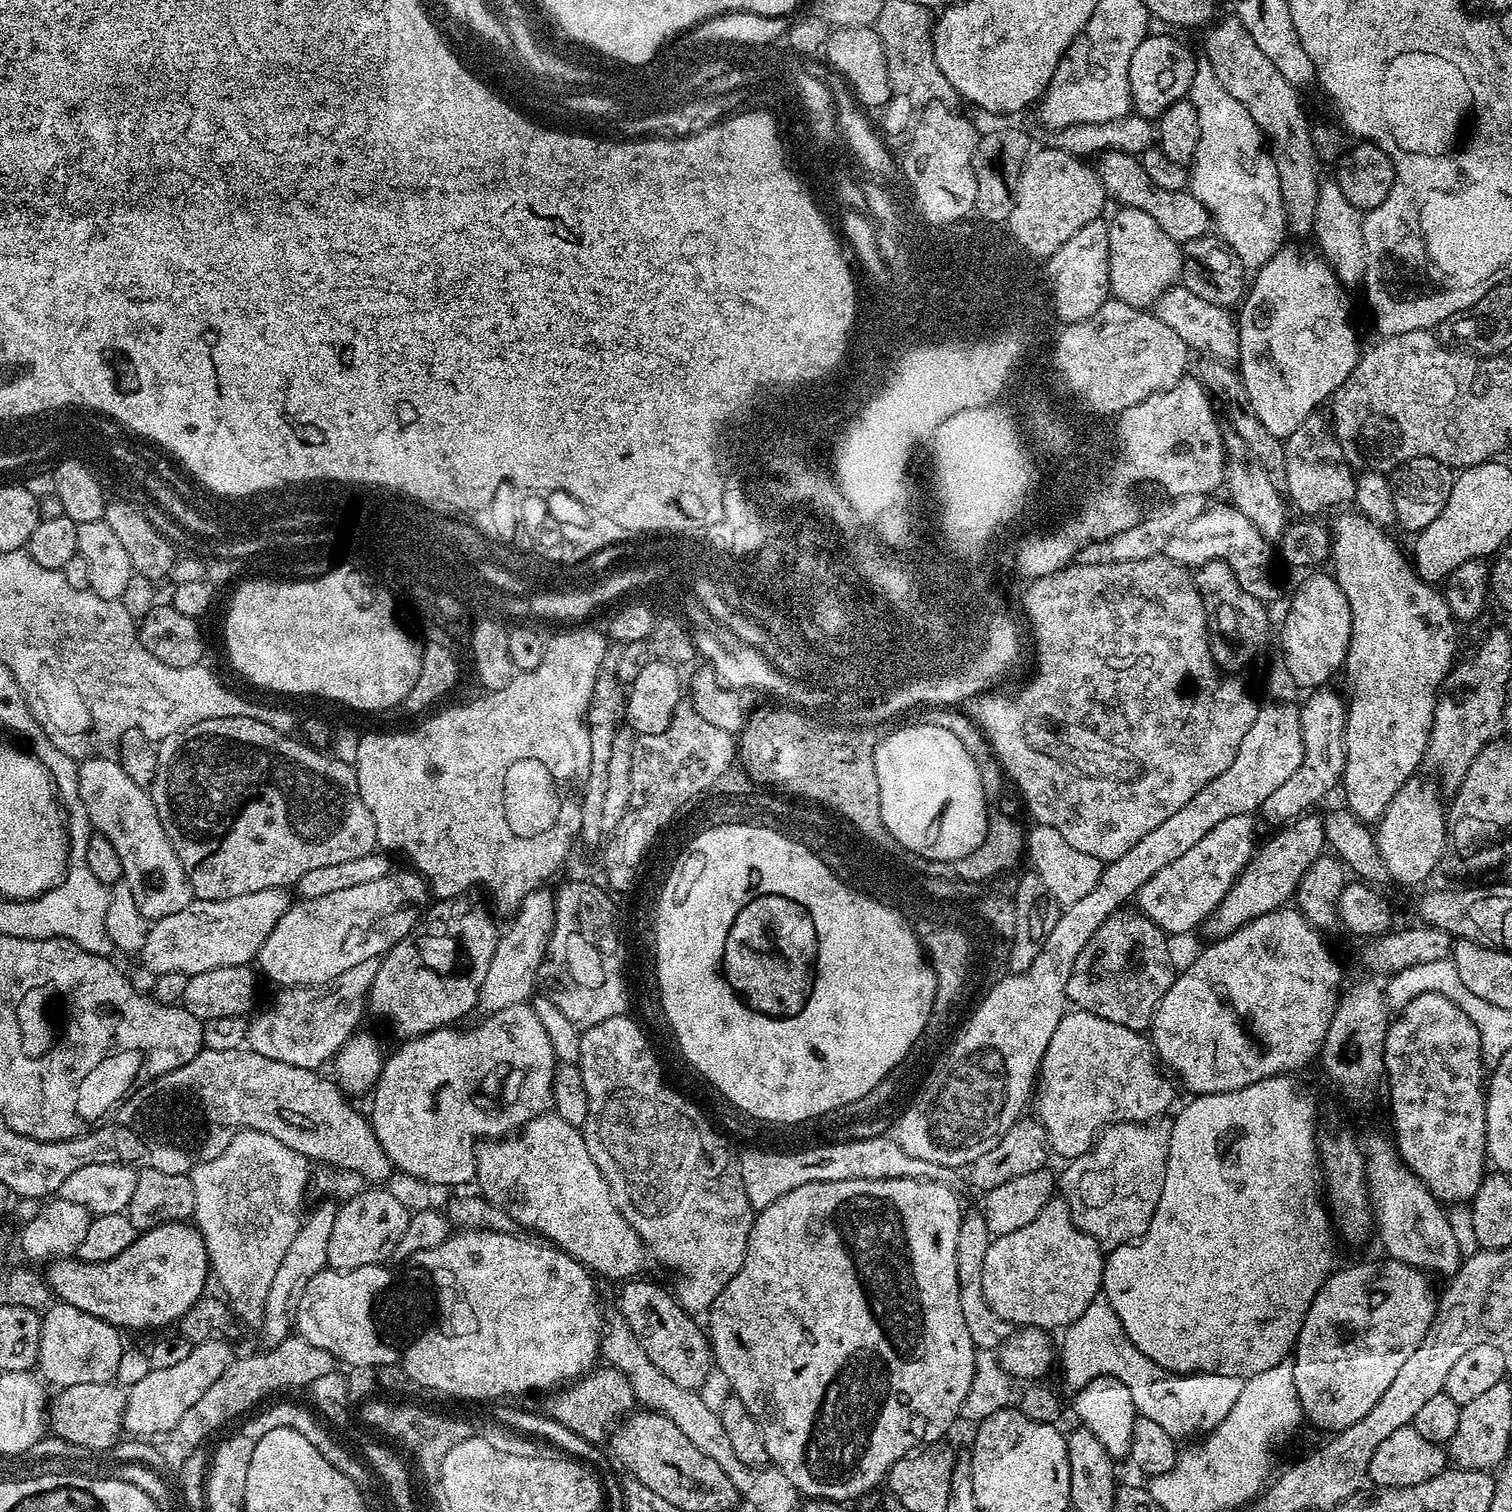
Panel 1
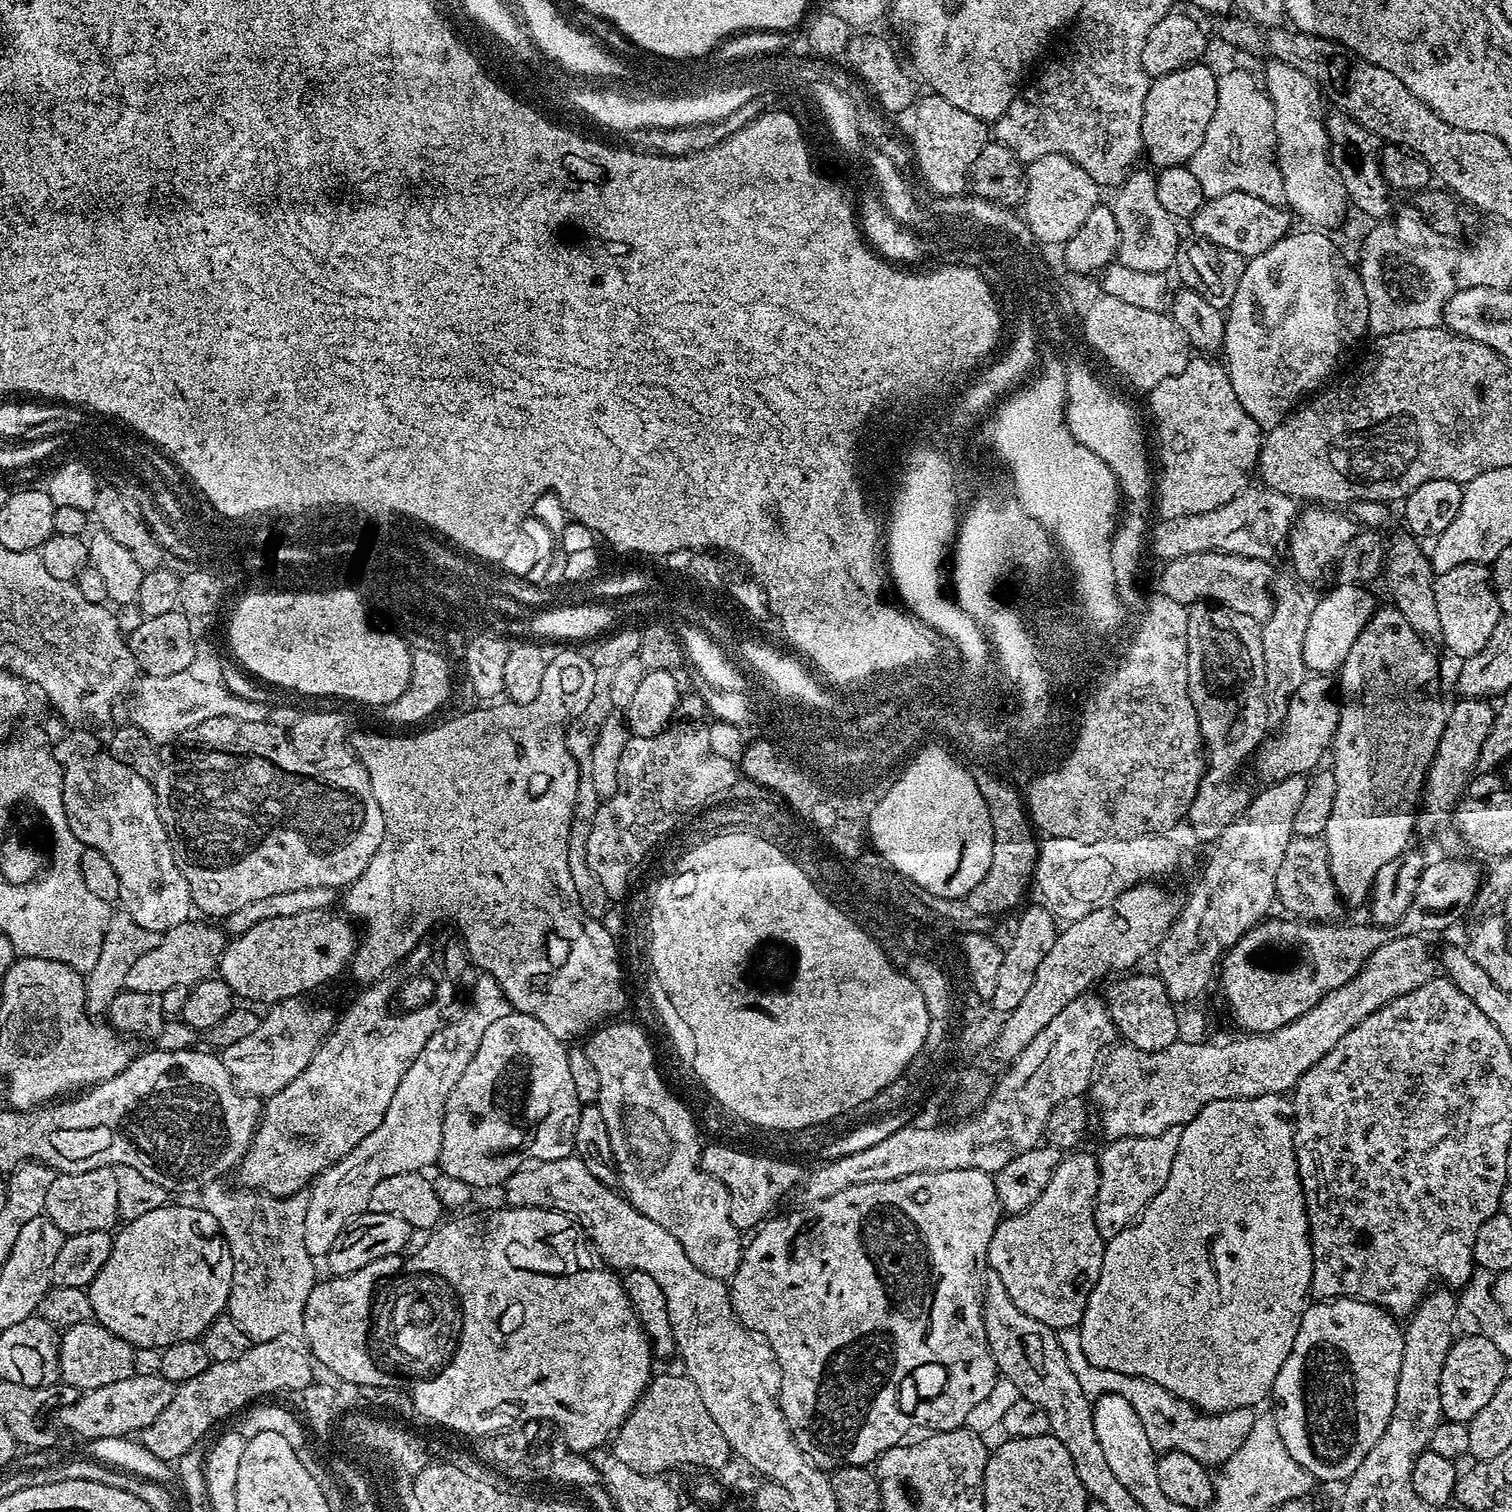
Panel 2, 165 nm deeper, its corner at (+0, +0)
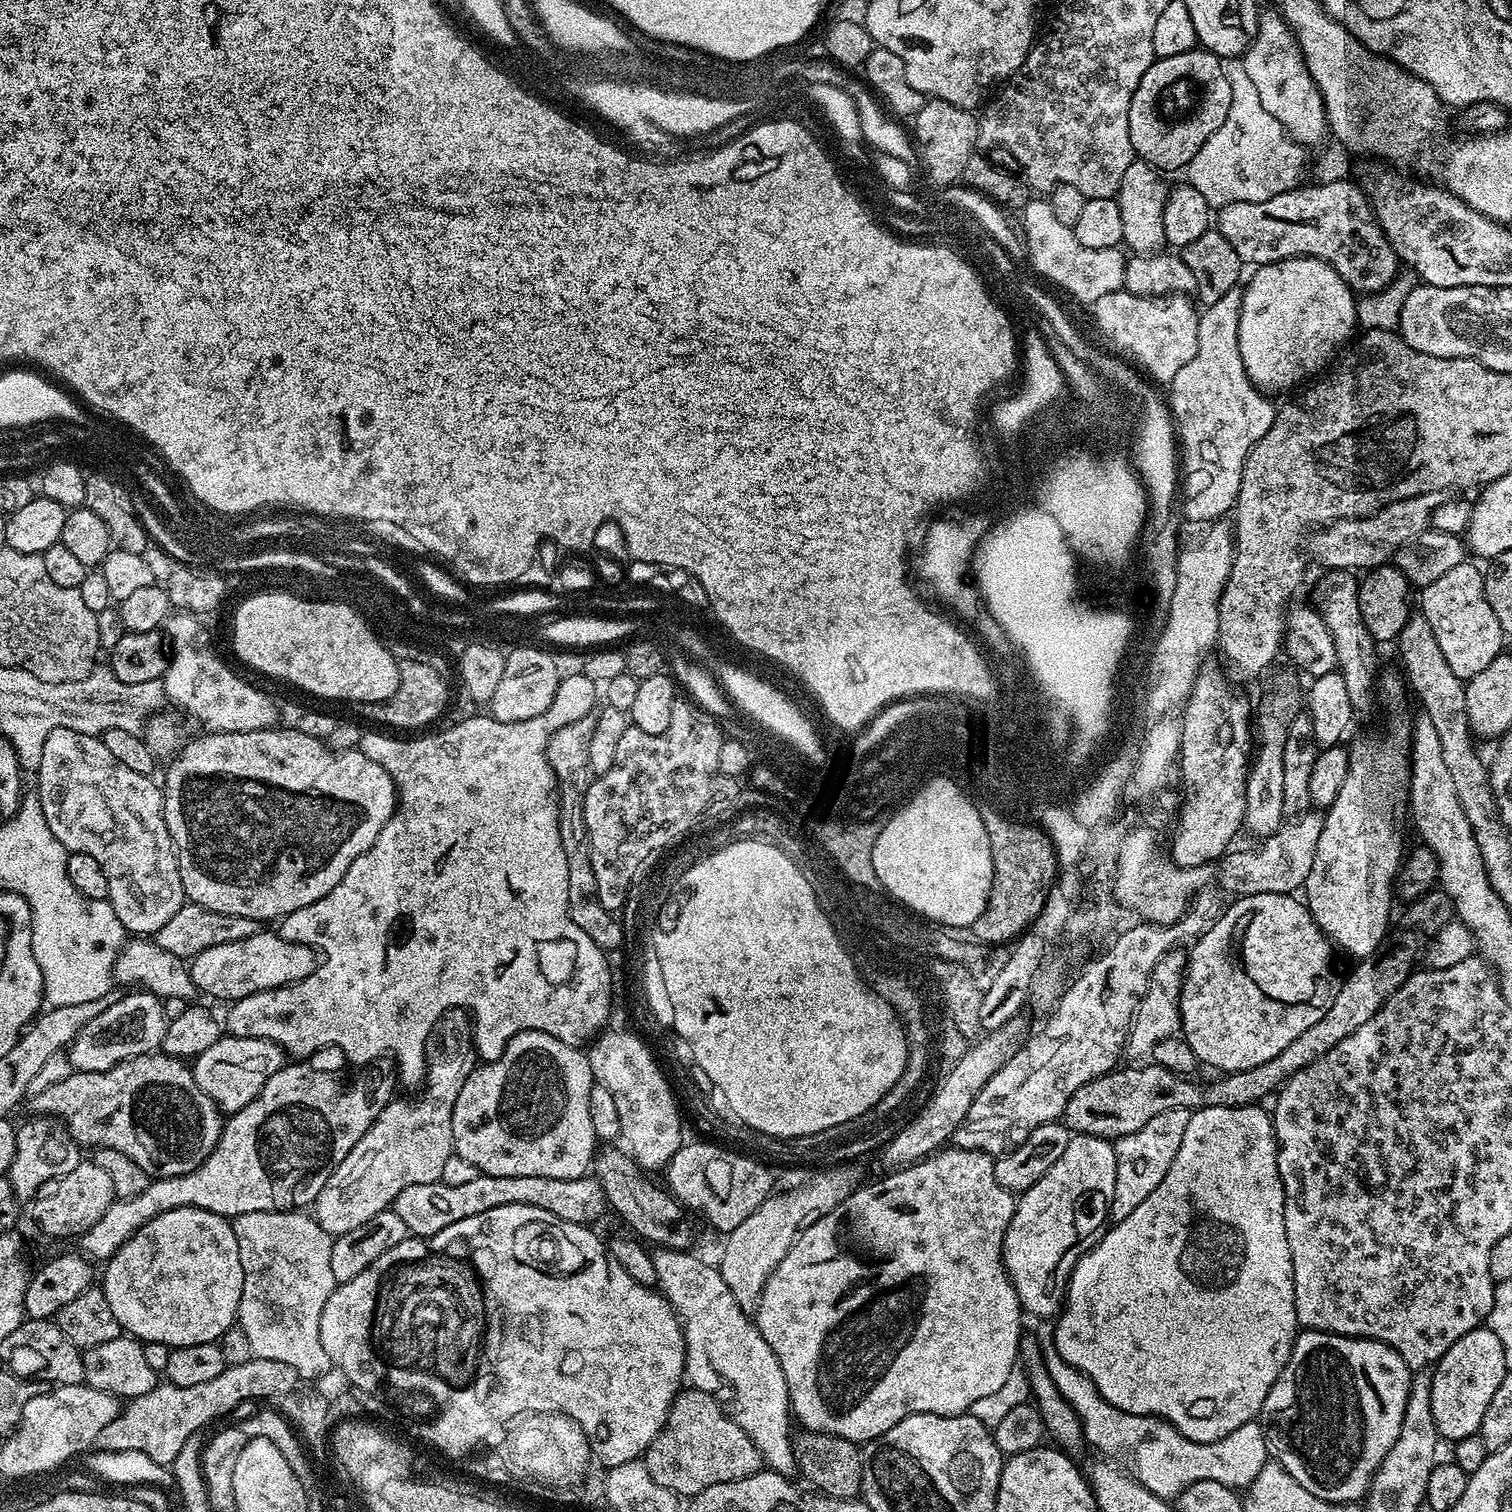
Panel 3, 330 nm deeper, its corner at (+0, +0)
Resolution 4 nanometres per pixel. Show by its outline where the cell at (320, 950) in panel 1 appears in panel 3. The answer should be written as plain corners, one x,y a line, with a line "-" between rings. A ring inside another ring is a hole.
261,930
238,942
222,942
222,946
210,946
202,954
191,957
190,971
197,989
208,996
235,1002
255,992
281,988
306,978
318,967
318,956
305,944
283,940
275,931

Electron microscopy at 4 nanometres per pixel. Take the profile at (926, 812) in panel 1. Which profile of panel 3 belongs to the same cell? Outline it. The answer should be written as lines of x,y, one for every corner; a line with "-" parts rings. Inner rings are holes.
954,781
931,784
920,800
913,802
912,808
907,808
901,816
896,816
893,824
884,827
873,848
874,873
877,874
879,887
915,915
923,916
925,920
948,930
971,929
972,924
986,910
992,885
990,838
975,803
964,797
960,787

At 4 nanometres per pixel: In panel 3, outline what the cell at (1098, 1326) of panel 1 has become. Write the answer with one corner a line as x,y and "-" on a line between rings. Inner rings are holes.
1051,1335
1039,1337
1038,1343
1044,1355
1044,1365
1048,1368
1050,1378
1054,1378
1054,1386
1058,1386
1062,1398
1066,1398
1074,1414
1078,1414
1085,1445
1089,1449
1097,1448
1100,1451
1097,1453
1108,1458
1125,1456
1132,1463
1134,1479
1146,1486
1150,1494
1172,1502
1182,1494
1182,1490
1186,1490
1186,1486
1207,1480
1222,1482
1222,1486
1233,1490
1244,1490
1254,1482
1254,1478
1258,1478
1262,1466
1269,1463
1265,1429
1259,1423
1238,1426
1234,1434
1226,1434
1226,1438
1218,1442
1199,1444
1186,1438
1173,1424
1166,1423
1159,1416
1126,1414
1118,1410
1118,1406
1110,1406
1106,1398
1098,1394
1090,1378
1086,1378
1078,1369
1070,1366
1062,1354
1058,1354
1058,1346

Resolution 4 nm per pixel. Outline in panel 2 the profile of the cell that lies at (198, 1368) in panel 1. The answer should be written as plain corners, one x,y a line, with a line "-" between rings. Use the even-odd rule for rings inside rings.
162,1375
122,1378
122,1382
110,1382
110,1386
85,1391
73,1404
61,1408
58,1413
59,1427
69,1428
84,1442
111,1436
131,1437
150,1426
150,1422
154,1422
154,1418
166,1410
173,1391
174,1386

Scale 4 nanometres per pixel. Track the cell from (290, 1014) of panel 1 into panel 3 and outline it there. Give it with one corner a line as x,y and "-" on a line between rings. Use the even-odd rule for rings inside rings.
224,1034
218,1042
214,1042
214,1046
210,1046
210,1050
195,1057
190,1067
200,1089
211,1098
221,1113
231,1114
249,1104
285,1063
284,1049
273,1040

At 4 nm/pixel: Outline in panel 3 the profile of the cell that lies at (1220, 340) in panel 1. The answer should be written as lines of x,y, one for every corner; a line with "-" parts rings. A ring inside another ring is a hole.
1044,198
1029,199
1022,216
1022,236
1024,232
1028,260
1038,275
1045,276
1050,283
1057,284
1062,291
1069,292
1085,306
1096,304
1102,294
1114,294
1123,289
1126,256
1120,248
1090,250
1082,246
1082,242
1078,242
1072,233
1072,225
1058,222
1058,218
1054,218
1054,210

